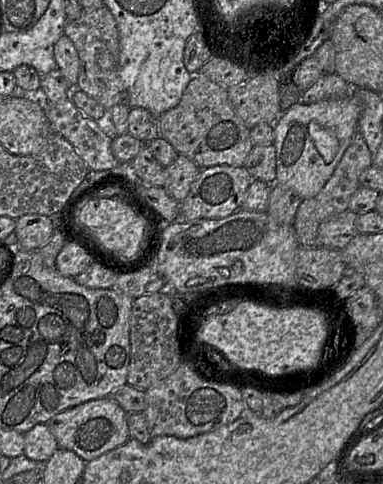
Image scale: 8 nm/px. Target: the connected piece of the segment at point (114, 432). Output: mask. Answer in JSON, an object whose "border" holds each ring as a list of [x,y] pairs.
{"border":[[[103,398],[66,409],[52,417],[46,424],[54,434],[59,448],[73,451],[85,462],[89,462],[130,439],[127,415],[128,413],[117,402],[111,398]]]}

